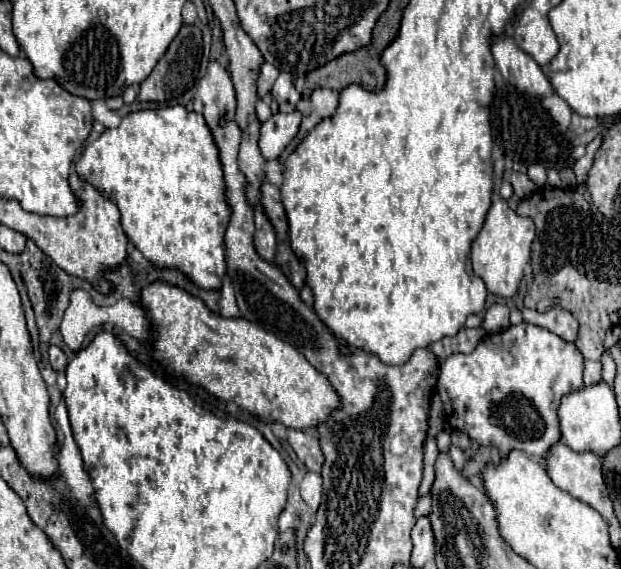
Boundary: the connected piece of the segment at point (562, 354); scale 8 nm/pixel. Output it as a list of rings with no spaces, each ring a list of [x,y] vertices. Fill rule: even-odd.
[[[520,322],[516,326],[508,326],[498,334],[488,334],[484,340],[480,340],[480,344],[470,354],[448,356],[440,364],[438,394],[444,404],[448,424],[458,432],[468,434],[480,446],[498,448],[502,458],[506,458],[514,448],[536,458],[548,458],[550,448],[562,440],[562,432],[558,424],[560,400],[562,396],[580,390],[584,386],[582,370],[584,370],[584,356],[580,354],[574,342],[566,342],[562,336],[546,328],[540,328],[536,324]],[[510,394],[518,396],[518,430],[508,430],[500,426],[498,420],[494,418],[494,406],[504,398],[508,398]]]

